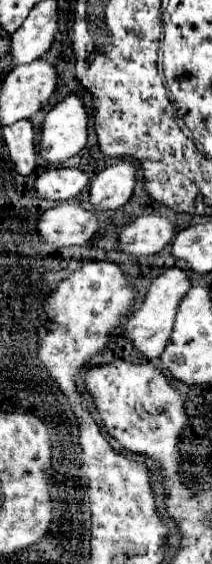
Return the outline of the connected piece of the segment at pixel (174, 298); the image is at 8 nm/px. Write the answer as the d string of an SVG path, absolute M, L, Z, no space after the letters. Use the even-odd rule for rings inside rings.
M168 268L164 270L164 274L160 274L158 278L152 280L152 284L148 286L148 292L142 300L142 304L128 316L128 320L122 326L122 336L128 338L132 342L132 346L142 352L148 360L158 358L172 334L172 326L174 326L174 318L176 318L176 308L182 300L182 296L188 292L190 288L190 280L186 276L184 270L180 268Z

